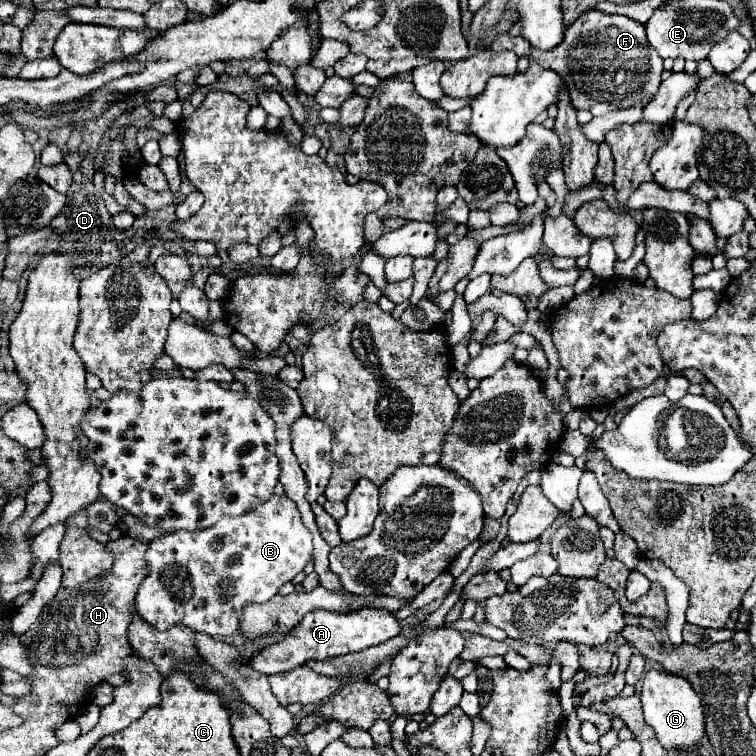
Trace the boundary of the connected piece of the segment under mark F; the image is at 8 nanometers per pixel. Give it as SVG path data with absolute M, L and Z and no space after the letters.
M590 10L580 16L566 30L562 44L548 52L540 52L538 48L532 48L530 42L522 36L510 34L500 34L490 50L512 50L518 56L528 54L528 58L536 60L542 68L558 72L570 88L574 108L590 110L592 116L630 108L630 104L638 104L638 100L652 100L658 92L660 74L664 70L662 58L658 56L658 52L654 52L654 48L650 48L646 30L640 22L630 20L628 16L604 14L598 10Z

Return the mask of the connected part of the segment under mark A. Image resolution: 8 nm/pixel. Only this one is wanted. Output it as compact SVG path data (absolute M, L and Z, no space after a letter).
M364 608L364 610L356 610L356 612L348 612L348 614L314 610L314 612L306 614L302 618L302 622L294 628L294 632L290 632L284 640L258 652L250 660L250 664L254 670L258 670L266 676L280 674L280 672L294 670L296 666L300 666L306 660L324 660L324 658L332 658L332 656L342 656L342 654L366 650L370 646L382 644L382 642L398 636L400 632L402 632L400 620L392 612L386 612L384 608L382 610Z

